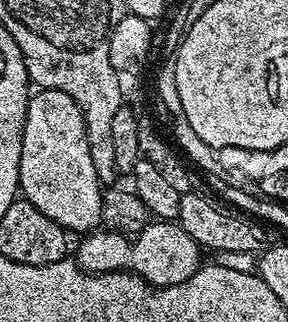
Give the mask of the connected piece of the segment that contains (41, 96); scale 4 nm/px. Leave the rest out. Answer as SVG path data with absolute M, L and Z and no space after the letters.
M37 89L29 98L23 127L20 196L70 234L88 235L101 225L102 192L101 180L95 175L95 163L91 163L91 147L87 143L87 127L79 103L75 103L71 95L63 95L63 91Z

